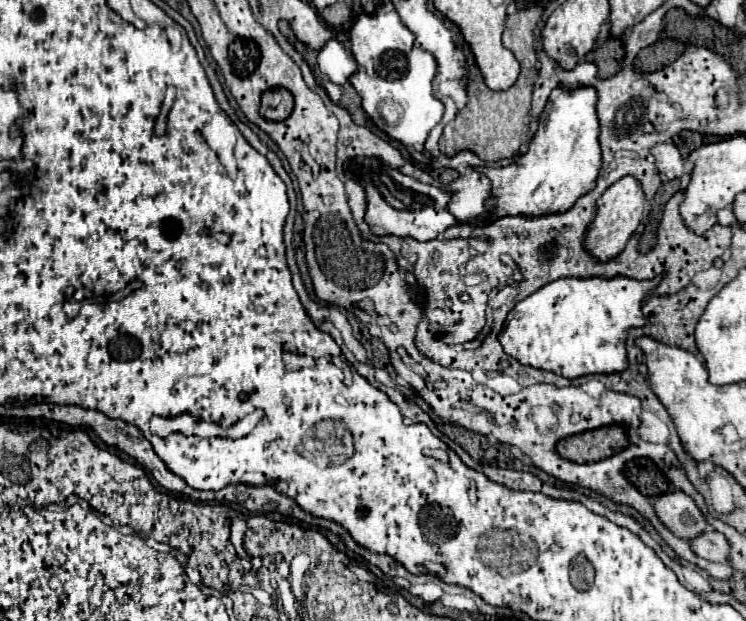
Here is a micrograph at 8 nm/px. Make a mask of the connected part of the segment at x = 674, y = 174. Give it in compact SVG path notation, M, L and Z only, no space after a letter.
M656 144L652 150L652 156L656 158L656 170L666 176L666 180L680 178L684 174L684 158L680 156L678 148L670 144Z

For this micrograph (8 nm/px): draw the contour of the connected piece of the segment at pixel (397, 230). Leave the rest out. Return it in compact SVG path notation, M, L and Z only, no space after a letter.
M354 158L344 162L344 172L354 182L362 184L366 192L366 224L376 236L398 236L414 238L418 242L428 242L444 234L448 228L458 224L458 218L450 214L446 204L450 204L450 192L438 186L422 184L402 172L382 164L378 158Z

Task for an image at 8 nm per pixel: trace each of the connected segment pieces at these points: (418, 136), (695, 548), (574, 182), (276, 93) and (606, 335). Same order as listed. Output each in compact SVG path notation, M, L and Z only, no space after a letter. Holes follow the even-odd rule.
M384 2L374 14L360 14L350 30L350 50L358 62L358 70L350 76L350 84L362 98L362 108L372 122L390 138L422 152L428 132L440 122L444 106L434 98L432 78L436 60L430 52L414 46L414 34L402 26L392 2ZM386 102L402 104L402 120L398 126L386 126L379 110Z
M716 530L702 532L702 536L696 536L694 540L690 540L690 548L696 556L710 560L710 562L726 562L728 560L728 542Z
M556 88L538 120L538 130L528 152L508 168L480 168L492 184L490 210L482 216L484 224L500 220L502 216L562 214L570 210L580 196L594 190L602 158L598 146L600 124L594 106L594 88L578 88L570 92Z
M274 88L274 90L266 90L262 94L262 106L260 106L260 116L264 120L270 122L278 122L278 120L286 120L286 116L290 116L294 108L294 100L292 94L284 88Z
M616 276L612 280L602 280L602 278L592 278L592 280L578 280L578 278L560 278L556 282L550 282L546 286L542 286L540 290L536 290L532 296L520 300L514 310L508 314L506 322L504 322L504 330L500 332L498 340L504 348L506 354L510 354L512 358L516 358L520 364L526 364L526 366L532 366L532 368L540 368L540 370L548 370L548 372L554 372L558 376L564 376L568 380L574 380L574 378L580 378L580 376L588 376L588 374L614 374L614 372L624 372L626 366L628 366L628 358L626 358L626 330L630 330L632 326L642 326L644 324L644 318L642 318L642 312L640 312L640 306L642 306L642 300L644 296L652 290L652 284L658 284L660 278L656 280L632 280L632 278L624 278L624 276Z

